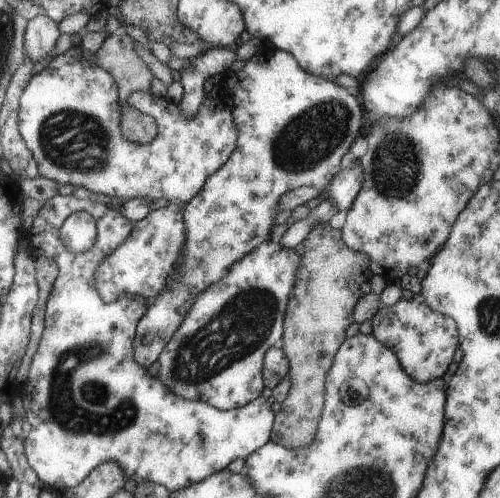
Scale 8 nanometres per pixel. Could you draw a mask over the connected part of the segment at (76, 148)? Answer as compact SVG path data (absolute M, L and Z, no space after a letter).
M74 46L49 60L48 66L28 81L19 98L19 133L37 162L39 175L59 185L72 184L118 198L164 199L181 207L204 188L205 182L224 166L238 149L239 128L229 100L207 96L195 117L186 118L178 104L168 97L138 91L130 96L130 104L157 122L157 135L148 144L126 140L121 133L121 106L116 81L109 71L97 64L97 54Z

